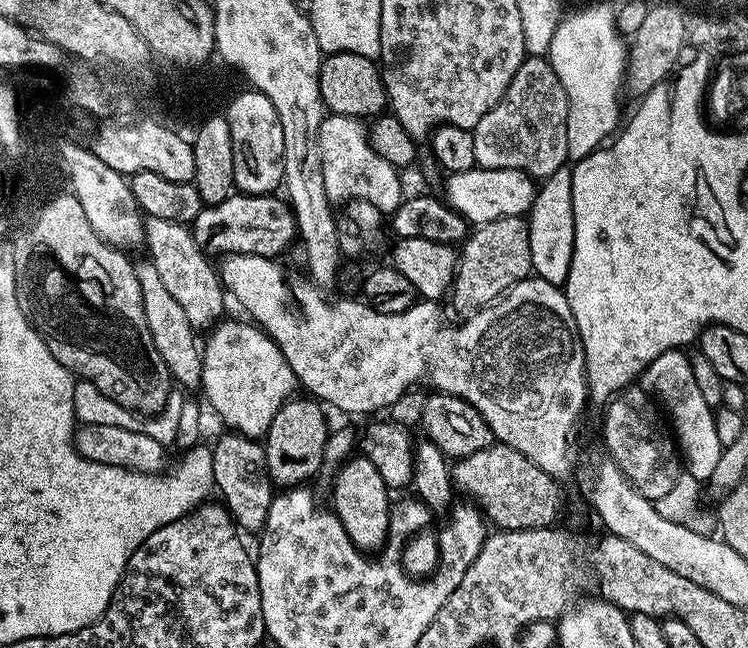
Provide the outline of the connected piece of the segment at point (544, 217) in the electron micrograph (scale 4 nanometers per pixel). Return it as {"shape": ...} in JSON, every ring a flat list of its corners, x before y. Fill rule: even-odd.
{"shape":[[561,170,539,185,532,209,526,217,530,234,532,271,539,279,557,286,568,280,574,258,574,206,572,205,572,173]]}

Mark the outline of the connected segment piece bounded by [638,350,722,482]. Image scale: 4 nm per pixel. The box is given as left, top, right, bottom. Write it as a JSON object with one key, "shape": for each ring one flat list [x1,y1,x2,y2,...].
{"shape":[[673,350,666,354,658,354,658,358,654,358,654,362,646,366,638,384,666,413,683,467,695,480,707,482,714,474,714,466,718,466,722,449,715,429,716,413,710,406,706,406,706,398,702,398,702,390,694,378,689,353]]}

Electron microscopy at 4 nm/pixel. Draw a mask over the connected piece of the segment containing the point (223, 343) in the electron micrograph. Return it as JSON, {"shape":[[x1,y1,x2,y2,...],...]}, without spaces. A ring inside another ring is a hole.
{"shape":[[221,319,207,333,208,341,206,339,203,341,204,361,200,384,202,393,204,392,205,398,208,399,209,406,220,415,221,422,228,424,224,426,252,439,261,439,268,432,271,422,274,422,274,414,282,410,286,401,293,399,298,381,282,350,264,333,263,328,247,319,244,319,245,321,228,319]]}

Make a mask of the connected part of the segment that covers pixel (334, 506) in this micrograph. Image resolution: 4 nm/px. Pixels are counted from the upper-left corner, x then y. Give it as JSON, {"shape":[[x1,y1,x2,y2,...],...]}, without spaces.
{"shape":[[356,454,335,473,335,476,336,497,330,501,332,511,342,522,346,534,350,534,356,548,365,554,379,553,388,541,394,507,393,501,388,501,390,490,386,482,382,482,382,474,378,474,378,469,374,462,370,462,368,456]]}

